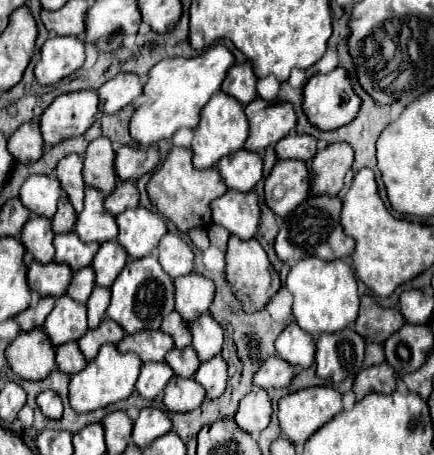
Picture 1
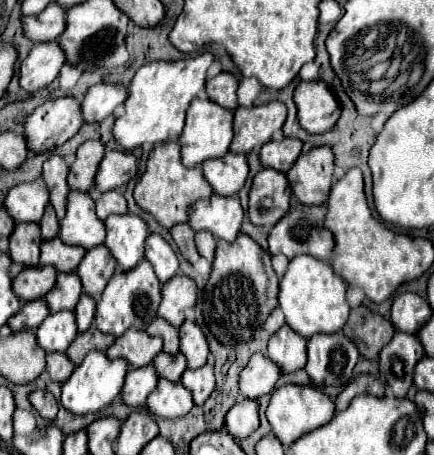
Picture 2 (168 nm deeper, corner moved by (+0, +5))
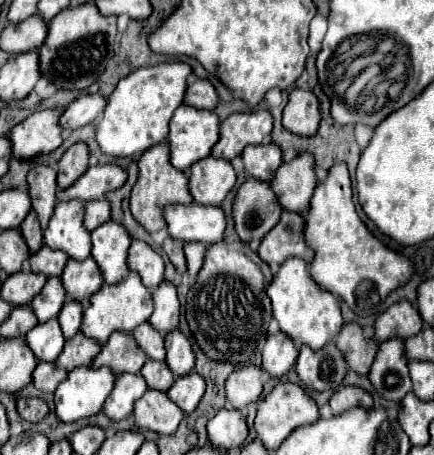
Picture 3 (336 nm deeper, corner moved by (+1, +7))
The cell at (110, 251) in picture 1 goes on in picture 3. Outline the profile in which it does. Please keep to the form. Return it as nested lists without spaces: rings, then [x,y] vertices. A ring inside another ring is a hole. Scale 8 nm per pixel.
[[[92,257],[86,261],[74,261],[68,259],[64,273],[60,275],[62,287],[66,289],[66,295],[74,301],[86,301],[92,293],[96,293],[102,287],[102,273],[98,271],[98,265]]]

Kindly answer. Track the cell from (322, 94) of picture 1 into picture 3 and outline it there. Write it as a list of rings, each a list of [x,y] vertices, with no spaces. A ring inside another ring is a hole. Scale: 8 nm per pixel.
[[[292,89],[290,101],[282,113],[282,125],[290,129],[290,133],[298,133],[300,137],[310,137],[318,131],[320,109],[318,99],[310,89]]]

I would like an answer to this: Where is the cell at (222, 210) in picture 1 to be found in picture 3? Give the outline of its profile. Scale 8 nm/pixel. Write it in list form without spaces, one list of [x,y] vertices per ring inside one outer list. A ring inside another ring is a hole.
[[[196,203],[166,205],[162,213],[168,235],[178,241],[198,241],[204,245],[222,241],[226,219],[220,207],[204,207]]]

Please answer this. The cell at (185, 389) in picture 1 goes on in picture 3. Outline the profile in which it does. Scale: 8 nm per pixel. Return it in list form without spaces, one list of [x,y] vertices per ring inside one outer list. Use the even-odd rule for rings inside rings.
[[[148,389],[134,403],[134,427],[140,431],[156,431],[160,435],[172,435],[184,413],[168,399],[166,393]]]

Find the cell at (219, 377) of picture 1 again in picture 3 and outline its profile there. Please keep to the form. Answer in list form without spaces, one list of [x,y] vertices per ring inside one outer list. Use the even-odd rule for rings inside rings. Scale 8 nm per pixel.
[[[188,373],[184,377],[178,377],[166,393],[170,401],[174,401],[188,415],[200,403],[204,389],[206,389],[206,383],[202,381],[202,377],[198,373]]]

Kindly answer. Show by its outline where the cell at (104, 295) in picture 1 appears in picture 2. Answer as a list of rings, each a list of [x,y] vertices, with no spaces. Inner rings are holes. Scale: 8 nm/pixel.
[[[81,295],[77,307],[75,307],[75,315],[77,315],[77,327],[79,331],[87,331],[95,319],[95,307],[97,301],[93,301],[89,295]]]

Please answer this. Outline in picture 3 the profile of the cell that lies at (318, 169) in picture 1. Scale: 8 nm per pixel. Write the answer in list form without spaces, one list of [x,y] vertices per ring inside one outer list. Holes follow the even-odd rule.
[[[302,153],[290,163],[282,163],[270,179],[270,187],[284,211],[306,215],[310,209],[312,191],[316,187],[314,157],[310,153]]]

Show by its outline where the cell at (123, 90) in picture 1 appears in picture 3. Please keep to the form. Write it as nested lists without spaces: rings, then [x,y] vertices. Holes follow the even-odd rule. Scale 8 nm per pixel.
[[[82,93],[60,115],[60,127],[74,131],[74,129],[80,129],[84,125],[90,125],[90,123],[94,123],[98,119],[98,115],[102,115],[104,105],[106,105],[106,99],[102,95]]]

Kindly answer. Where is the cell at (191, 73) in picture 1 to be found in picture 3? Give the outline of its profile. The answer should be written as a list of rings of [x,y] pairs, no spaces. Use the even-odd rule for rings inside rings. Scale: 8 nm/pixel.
[[[160,63],[142,67],[120,79],[106,101],[102,119],[96,123],[96,141],[100,151],[110,157],[132,157],[168,137],[168,123],[172,113],[182,105],[186,93],[186,77],[190,75],[186,63]]]

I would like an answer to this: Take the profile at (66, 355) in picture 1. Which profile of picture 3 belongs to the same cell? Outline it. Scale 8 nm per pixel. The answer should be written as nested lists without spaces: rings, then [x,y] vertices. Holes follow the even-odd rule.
[[[38,363],[34,373],[32,373],[32,383],[36,385],[36,389],[46,391],[46,393],[54,393],[58,383],[62,383],[66,379],[66,371],[64,369],[56,369],[54,363]]]

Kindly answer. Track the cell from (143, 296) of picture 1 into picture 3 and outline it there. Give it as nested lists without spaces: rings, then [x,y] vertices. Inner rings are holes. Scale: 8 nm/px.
[[[130,273],[124,281],[120,281],[116,285],[102,285],[102,289],[98,289],[98,293],[94,293],[88,299],[88,303],[84,307],[80,331],[86,337],[92,337],[100,345],[104,345],[108,341],[110,333],[114,333],[114,331],[130,333],[140,323],[148,321],[150,313],[152,313],[152,293],[142,285],[140,277],[136,273]]]

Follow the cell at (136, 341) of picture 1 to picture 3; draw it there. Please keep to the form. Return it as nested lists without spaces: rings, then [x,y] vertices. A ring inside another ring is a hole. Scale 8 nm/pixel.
[[[116,331],[110,335],[108,343],[102,347],[102,351],[96,355],[90,367],[108,367],[114,375],[120,373],[138,373],[146,361],[146,355],[142,349],[138,349],[134,337],[130,333]]]

